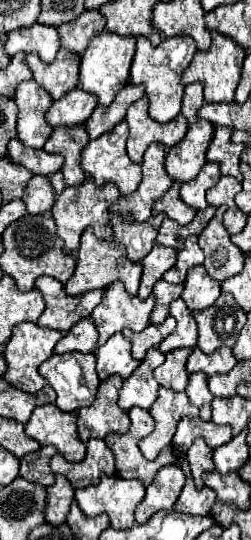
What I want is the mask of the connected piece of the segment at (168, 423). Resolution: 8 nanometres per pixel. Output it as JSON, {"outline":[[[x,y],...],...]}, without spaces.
{"outline":[[[160,388],[160,396],[152,404],[150,414],[156,422],[156,428],[146,438],[142,438],[138,444],[138,448],[142,450],[146,460],[154,460],[160,454],[160,450],[172,442],[178,420],[184,416],[196,418],[198,408],[194,404],[190,404],[184,390],[176,392],[176,390]]]}

